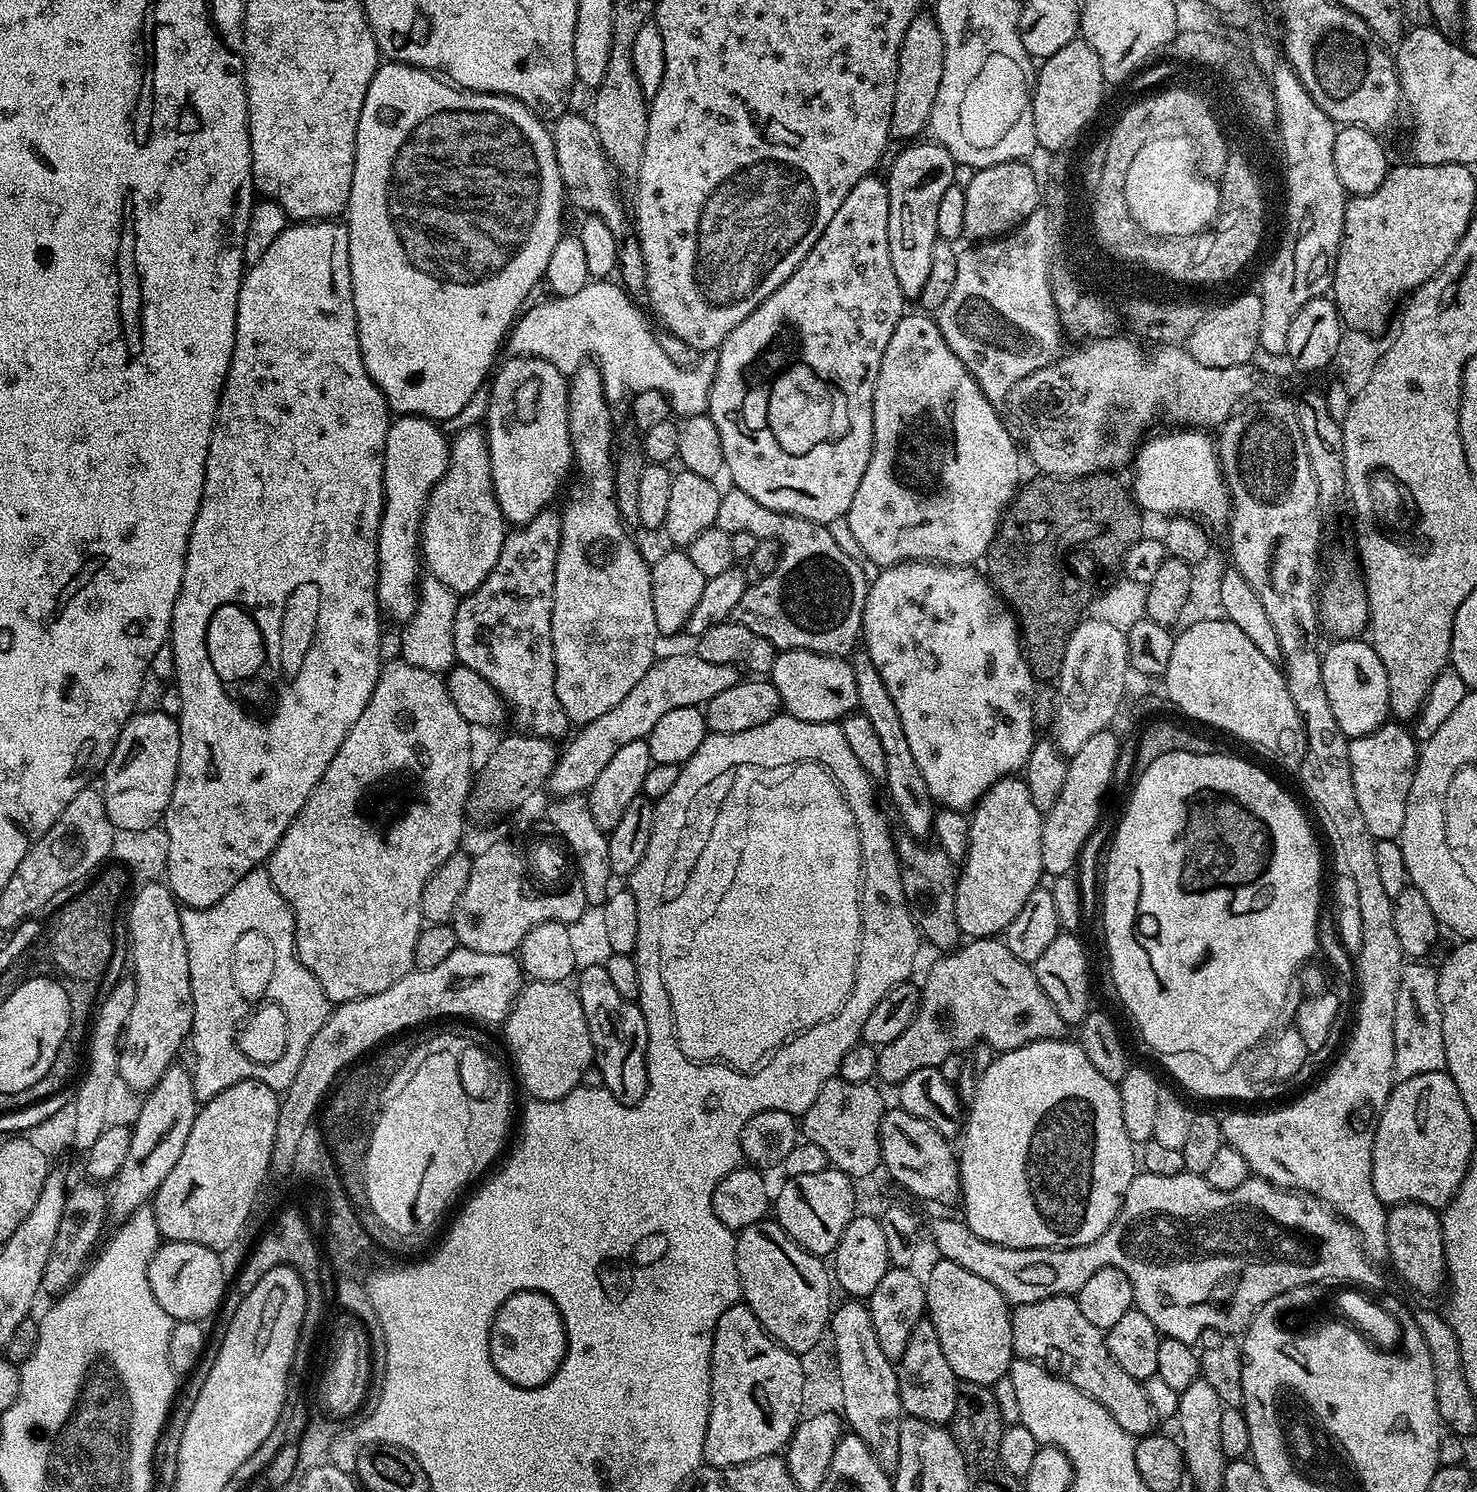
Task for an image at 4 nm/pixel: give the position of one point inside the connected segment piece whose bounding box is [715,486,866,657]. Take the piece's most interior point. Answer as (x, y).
(814, 599)

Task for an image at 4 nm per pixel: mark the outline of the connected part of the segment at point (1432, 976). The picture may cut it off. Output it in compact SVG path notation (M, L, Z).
M1428 962L1405 963L1400 975L1398 1002L1394 1010L1394 1066L1396 1067L1395 1075L1400 1080L1427 1072L1438 1072L1444 1068L1446 1050L1442 1034L1442 1006L1438 1002L1438 972L1435 967L1431 968L1424 963Z

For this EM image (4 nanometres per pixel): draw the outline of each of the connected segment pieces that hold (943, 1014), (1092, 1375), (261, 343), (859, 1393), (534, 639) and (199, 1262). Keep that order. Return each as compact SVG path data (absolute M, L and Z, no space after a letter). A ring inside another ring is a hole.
M972 938L961 943L955 950L949 951L928 972L920 988L920 1009L916 1017L894 1038L894 1042L879 1049L880 1057L876 1067L876 1076L892 1086L898 1086L914 1070L939 1068L946 1058L953 1054L964 1054L976 1044L988 1044L997 1053L1018 1050L1035 1040L1058 1040L1065 1035L1066 1025L1062 1014L1046 998L1046 990L1036 977L1036 969L1010 954L1007 943L1000 938Z
M1055 1296L1042 1302L1017 1304L1011 1313L1012 1350L1019 1359L1034 1360L1049 1372L1069 1380L1082 1394L1101 1404L1126 1434L1139 1438L1155 1429L1152 1427L1158 1423L1158 1417L1152 1409L1147 1387L1114 1362L1105 1329L1094 1326L1094 1322L1083 1316L1075 1296Z
M335 219L314 220L311 222L296 222L282 230L278 239L267 248L266 254L258 258L245 271L243 280L240 281L240 293L238 294L238 310L236 311L236 337L234 338L234 354L230 362L228 377L224 383L224 389L220 395L220 405L216 411L216 425L210 438L210 450L206 458L206 474L204 475L204 497L198 506L198 514L194 518L194 526L190 530L188 539L188 553L186 554L186 566L184 577L180 587L180 597L174 602L174 614L172 615L172 630L170 633L170 647L174 654L174 666L176 674L174 684L181 691L182 710L178 717L180 725L180 761L178 762L178 774L174 782L174 790L170 794L168 808L164 811L162 827L169 839L169 860L166 871L166 883L172 890L172 895L185 908L209 908L217 904L250 870L261 867L267 861L268 855L278 846L282 834L290 826L293 818L300 813L302 806L308 800L308 795L318 786L322 774L326 774L326 766L338 754L338 746L350 734L354 722L366 710L366 702L370 702L370 694L374 694L374 686L380 677L382 661L380 659L380 633L382 631L382 613L380 603L376 597L376 583L378 582L378 538L380 537L380 519L384 513L384 451L386 450L386 434L390 423L390 409L382 390L370 378L366 366L362 362L362 354L358 346L358 326L354 314L354 290L350 282L350 242L348 241L348 225L337 222Z
M848 1298L845 1304L837 1303L830 1317L830 1344L835 1349L836 1369L842 1386L842 1420L850 1427L851 1435L860 1436L868 1443L874 1458L884 1471L895 1473L898 1466L898 1434L905 1415L898 1394L896 1364L878 1346L874 1322L868 1313L867 1303ZM832 1336L832 1338L831 1338Z
M552 511L540 512L530 522L513 527L505 535L502 554L486 582L457 603L454 650L459 663L482 674L498 690L521 733L556 742L559 736L569 735L570 721L554 690L552 599L562 516Z
M169 1240L161 1243L154 1258L150 1258L148 1267L150 1290L154 1298L158 1298L158 1306L162 1306L162 1310L166 1310L166 1314L170 1314L176 1322L207 1321L207 1316L211 1317L221 1307L226 1296L224 1264L220 1260L223 1260L221 1253L198 1242Z

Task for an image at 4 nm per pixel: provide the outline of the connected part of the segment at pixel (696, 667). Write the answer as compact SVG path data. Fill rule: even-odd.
M692 650L680 652L677 656L661 655L656 663L650 666L650 670L646 670L646 674L642 674L642 679L634 685L634 690L630 690L630 694L626 694L626 698L622 698L622 702L618 702L618 706L614 706L614 710L602 714L602 718L594 718L589 724L583 725L577 731L580 733L576 737L573 735L567 741L567 743L569 742L568 746L563 747L559 753L553 772L549 775L547 791L552 791L551 795L556 798L587 793L588 789L594 786L594 778L598 778L598 774L602 774L606 762L610 762L610 758L614 758L614 754L618 754L618 750L622 750L622 746L627 746L630 742L647 740L650 730L654 730L654 725L665 714L670 714L670 710L682 710L682 706L700 708L707 704L710 698L714 698L714 694L722 694L722 690L730 690L730 686L739 684L742 679L742 672L739 671L741 672L741 669L735 664L706 662L706 658L697 656Z

